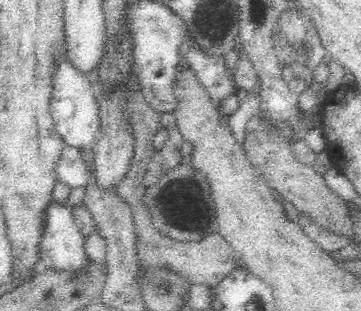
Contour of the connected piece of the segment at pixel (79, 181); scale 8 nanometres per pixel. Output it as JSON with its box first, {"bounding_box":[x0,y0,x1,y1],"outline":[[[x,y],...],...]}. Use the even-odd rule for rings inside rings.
{"bounding_box":[54,144,88,188],"outline":[[[67,144],[61,150],[54,171],[56,180],[67,184],[69,188],[86,186],[88,182],[88,165],[83,160],[79,148]]]}

